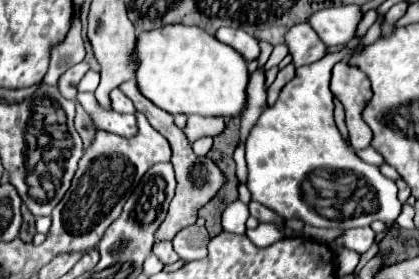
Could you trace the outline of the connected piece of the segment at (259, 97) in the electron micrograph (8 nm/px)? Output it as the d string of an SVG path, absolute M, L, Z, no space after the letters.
M257 70L257 72L251 74L249 86L247 86L247 106L245 106L245 112L241 112L241 136L239 136L239 144L243 144L247 140L251 128L255 126L255 122L259 120L259 116L263 114L265 108L267 108L265 74L263 74L263 70Z

